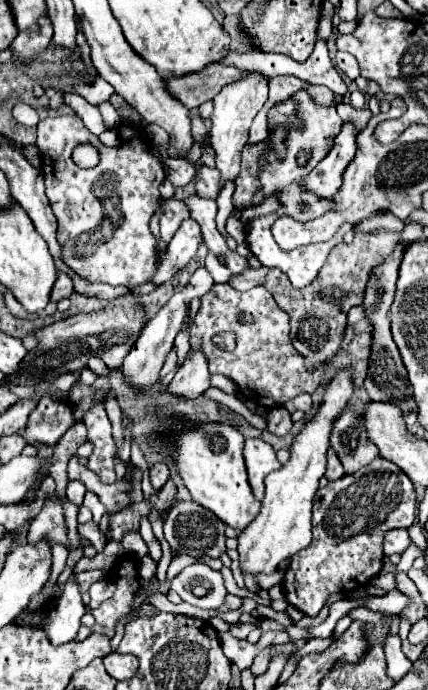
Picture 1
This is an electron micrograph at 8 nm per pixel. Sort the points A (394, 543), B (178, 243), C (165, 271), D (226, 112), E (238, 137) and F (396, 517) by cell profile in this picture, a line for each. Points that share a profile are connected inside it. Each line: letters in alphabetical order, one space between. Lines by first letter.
A
B C
D E
F

